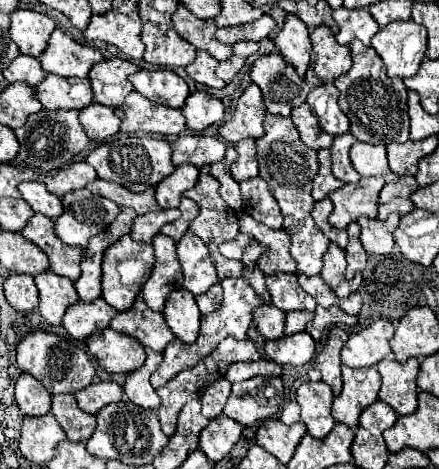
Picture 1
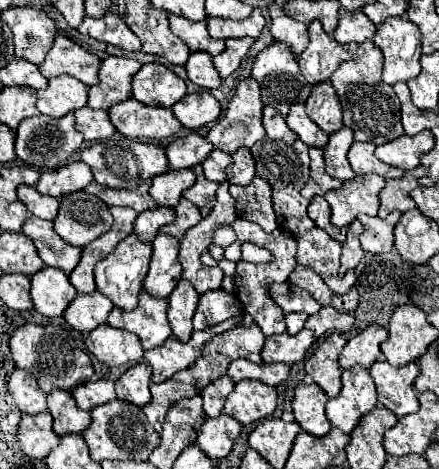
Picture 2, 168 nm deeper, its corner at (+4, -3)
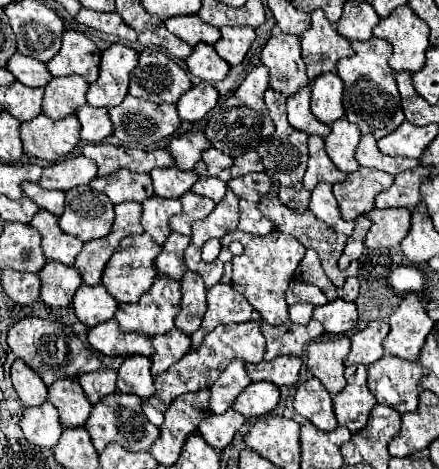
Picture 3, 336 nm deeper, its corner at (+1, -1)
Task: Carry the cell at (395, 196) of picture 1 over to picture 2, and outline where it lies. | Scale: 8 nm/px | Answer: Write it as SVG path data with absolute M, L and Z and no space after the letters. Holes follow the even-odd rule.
M405 172L403 178L397 178L397 180L389 180L387 186L383 188L379 200L381 200L381 206L379 206L379 218L385 218L387 214L391 214L393 210L399 210L399 212L407 212L411 208L415 208L415 202L411 198L411 190L417 188L417 176L415 172Z

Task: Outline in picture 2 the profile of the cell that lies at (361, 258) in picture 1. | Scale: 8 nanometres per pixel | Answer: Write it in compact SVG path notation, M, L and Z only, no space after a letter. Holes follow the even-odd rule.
M355 220L349 228L347 228L347 240L343 242L343 254L341 254L341 268L339 268L339 276L343 276L347 270L355 268L359 264L359 260L363 258L363 248L359 244L359 234L363 232L363 224L359 220Z

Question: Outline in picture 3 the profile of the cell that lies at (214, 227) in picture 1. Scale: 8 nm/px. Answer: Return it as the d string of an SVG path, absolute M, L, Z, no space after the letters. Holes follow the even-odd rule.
M202 164L198 166L198 182L192 186L192 192L194 194L200 194L200 196L206 196L214 202L220 202L224 198L224 192L226 192L226 182L222 182L220 178L214 178L214 176L208 176L202 168Z

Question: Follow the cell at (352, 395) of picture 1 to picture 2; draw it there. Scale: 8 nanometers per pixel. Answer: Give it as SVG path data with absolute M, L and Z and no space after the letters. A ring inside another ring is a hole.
M353 366L343 370L341 394L327 402L327 420L345 434L351 434L361 418L377 406L375 394L375 384L367 368Z

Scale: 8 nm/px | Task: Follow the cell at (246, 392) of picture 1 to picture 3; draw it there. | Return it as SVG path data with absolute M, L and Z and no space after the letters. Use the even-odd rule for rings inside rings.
M250 382L234 400L232 408L246 418L260 418L278 404L280 390L272 382Z

